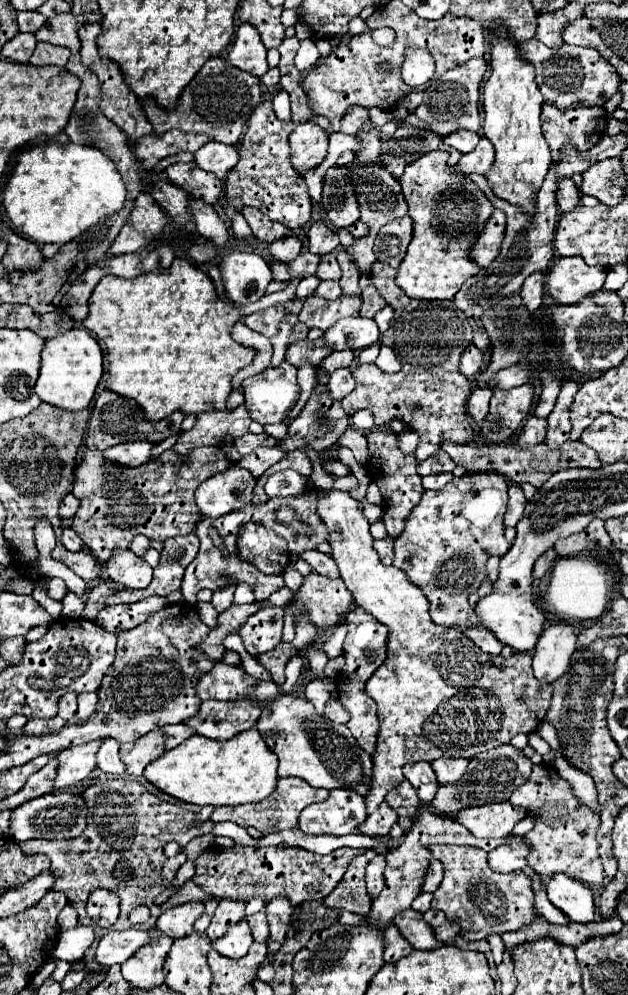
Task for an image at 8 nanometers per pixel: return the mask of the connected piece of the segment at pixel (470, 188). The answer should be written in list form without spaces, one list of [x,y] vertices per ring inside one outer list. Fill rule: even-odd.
[[[447,151],[425,153],[409,163],[399,179],[413,219],[413,239],[395,281],[411,299],[453,299],[463,283],[477,275],[479,267],[469,259],[469,249],[495,209],[467,175],[447,165],[447,159]],[[453,193],[463,193],[463,201],[455,201]]]

